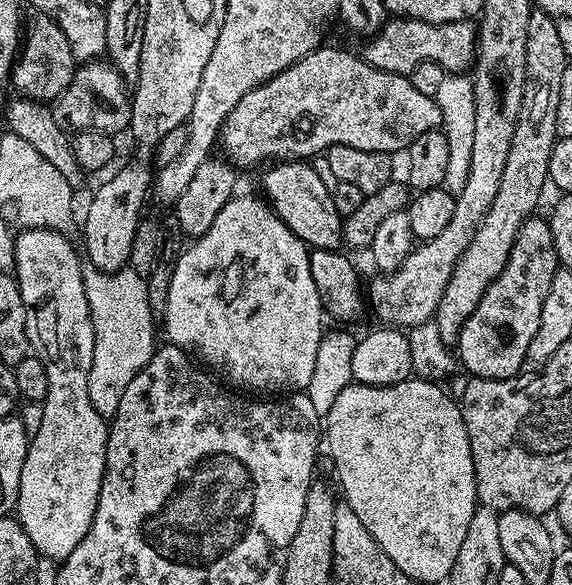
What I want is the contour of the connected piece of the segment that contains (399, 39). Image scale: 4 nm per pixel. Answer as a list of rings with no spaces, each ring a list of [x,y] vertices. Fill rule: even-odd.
[[[396,16],[365,41],[368,43],[362,49],[362,57],[374,68],[405,76],[423,62],[438,64],[448,74],[462,74],[471,71],[476,61],[477,33],[477,23],[472,20],[430,24],[426,20]]]

